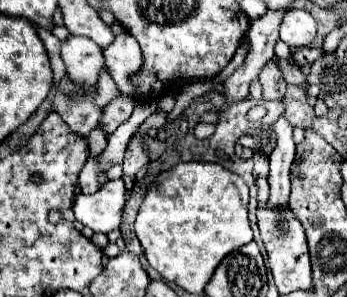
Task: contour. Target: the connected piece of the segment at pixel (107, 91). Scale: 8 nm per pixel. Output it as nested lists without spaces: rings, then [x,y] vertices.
[[[102,71],[102,81],[98,81],[98,97],[96,97],[96,103],[100,107],[104,107],[110,99],[114,99],[118,95],[118,87],[116,83],[112,81],[110,73],[108,71]]]

